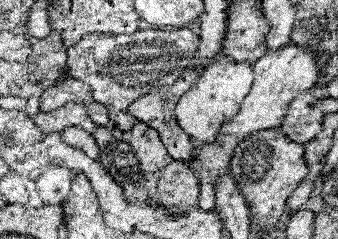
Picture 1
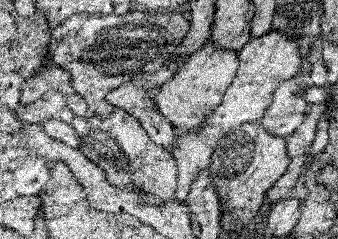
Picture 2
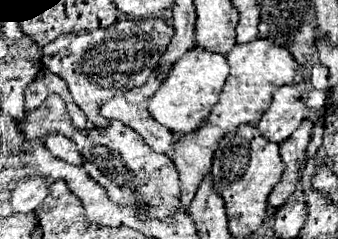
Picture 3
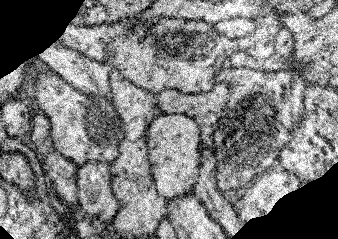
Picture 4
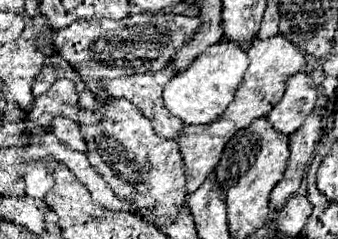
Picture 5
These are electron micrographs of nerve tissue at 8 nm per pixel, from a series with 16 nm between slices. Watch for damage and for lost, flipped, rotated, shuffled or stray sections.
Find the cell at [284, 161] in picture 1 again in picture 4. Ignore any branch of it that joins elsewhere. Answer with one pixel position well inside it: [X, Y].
[85, 125]

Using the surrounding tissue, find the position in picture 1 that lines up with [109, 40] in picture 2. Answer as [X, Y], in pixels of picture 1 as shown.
[122, 57]

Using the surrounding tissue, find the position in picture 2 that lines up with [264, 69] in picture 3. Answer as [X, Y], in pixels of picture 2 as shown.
[269, 66]

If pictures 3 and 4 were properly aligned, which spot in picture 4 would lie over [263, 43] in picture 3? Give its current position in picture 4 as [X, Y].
[148, 233]

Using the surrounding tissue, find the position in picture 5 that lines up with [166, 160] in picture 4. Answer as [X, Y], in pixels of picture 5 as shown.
[219, 86]

